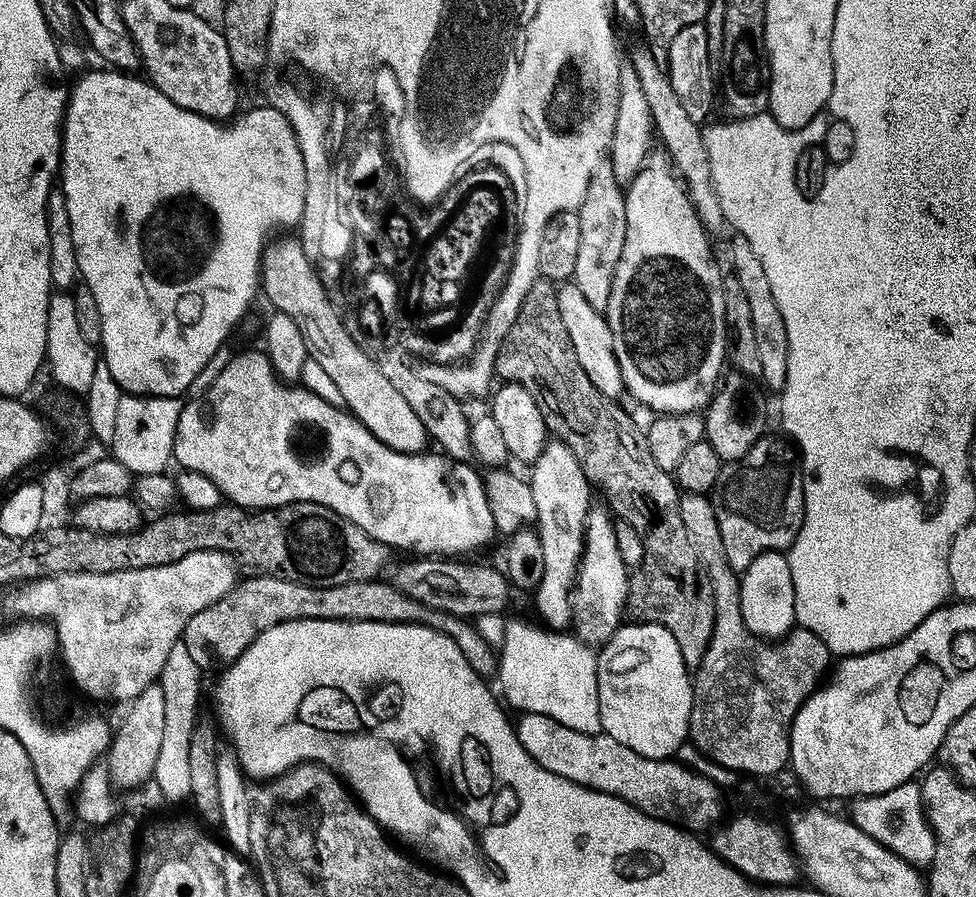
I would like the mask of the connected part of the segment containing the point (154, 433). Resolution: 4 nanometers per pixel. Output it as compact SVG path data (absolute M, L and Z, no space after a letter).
M121 395L112 416L112 450L110 456L132 472L133 477L160 474L173 463L172 447L178 430L178 418L185 401L175 396Z

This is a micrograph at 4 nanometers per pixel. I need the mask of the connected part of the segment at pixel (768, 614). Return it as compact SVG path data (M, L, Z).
M783 551L763 552L750 562L750 566L740 576L740 609L744 625L761 638L775 642L788 635L796 624L796 599L794 598L794 578L790 578L790 562Z

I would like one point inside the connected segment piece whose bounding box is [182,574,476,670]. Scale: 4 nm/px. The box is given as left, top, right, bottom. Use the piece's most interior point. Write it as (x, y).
(220, 634)

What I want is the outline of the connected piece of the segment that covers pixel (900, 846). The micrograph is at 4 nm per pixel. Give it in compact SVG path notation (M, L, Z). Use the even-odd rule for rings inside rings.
M909 782L894 786L894 790L886 790L877 796L861 796L853 799L850 819L853 824L874 842L882 842L894 854L898 854L907 864L915 864L924 870L931 865L936 853L936 835L928 822L928 814L924 811L924 799L920 793L919 783Z

